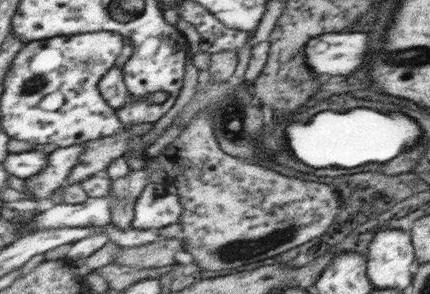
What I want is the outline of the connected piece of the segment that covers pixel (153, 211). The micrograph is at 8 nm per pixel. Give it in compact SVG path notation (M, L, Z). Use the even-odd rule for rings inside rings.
M149 183L139 195L134 206L134 222L131 226L135 229L161 229L175 223L181 218L181 203L177 192L157 183Z

